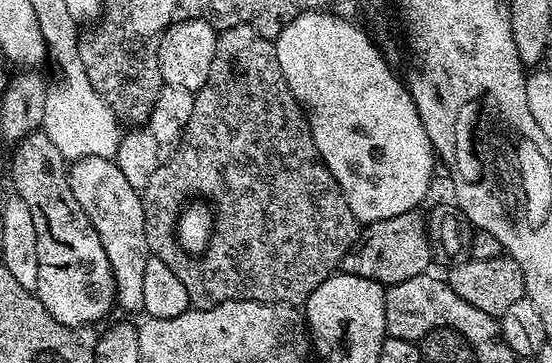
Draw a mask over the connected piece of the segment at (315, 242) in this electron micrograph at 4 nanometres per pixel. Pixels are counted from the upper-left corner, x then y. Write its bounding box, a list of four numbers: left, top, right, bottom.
[140,25,359,309]

